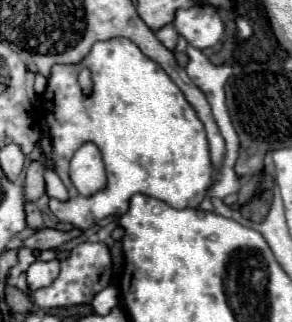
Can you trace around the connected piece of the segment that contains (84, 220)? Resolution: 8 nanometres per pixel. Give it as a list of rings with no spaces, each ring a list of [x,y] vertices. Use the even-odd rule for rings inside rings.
[[[121,37],[109,41],[97,41],[91,53],[81,63],[55,65],[49,75],[47,89],[43,93],[43,111],[51,127],[55,171],[69,191],[69,201],[49,203],[51,213],[59,221],[69,221],[79,229],[89,229],[97,219],[105,219],[109,215],[123,215],[129,207],[131,195],[135,193],[145,193],[149,197],[161,199],[177,209],[199,207],[199,203],[203,201],[205,183],[211,183],[211,173],[213,173],[205,127],[199,121],[195,109],[185,99],[185,95],[169,79],[169,75],[155,61],[145,57],[139,51],[139,47],[133,45],[133,41]],[[81,67],[87,67],[91,71],[91,81],[93,81],[91,95],[81,93],[81,85],[77,81]],[[83,143],[95,143],[99,147],[105,171],[109,175],[107,189],[95,193],[93,197],[81,197],[69,181],[69,161]]]

